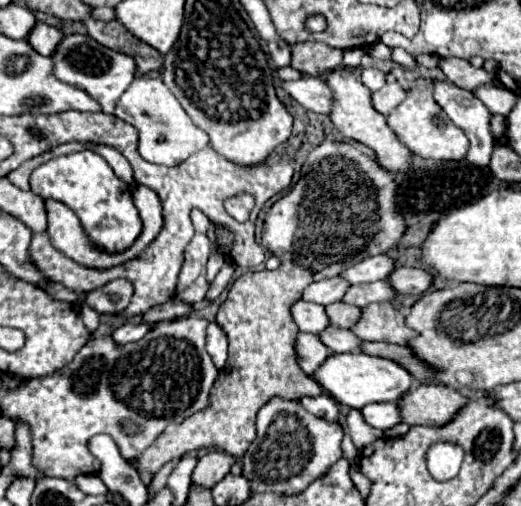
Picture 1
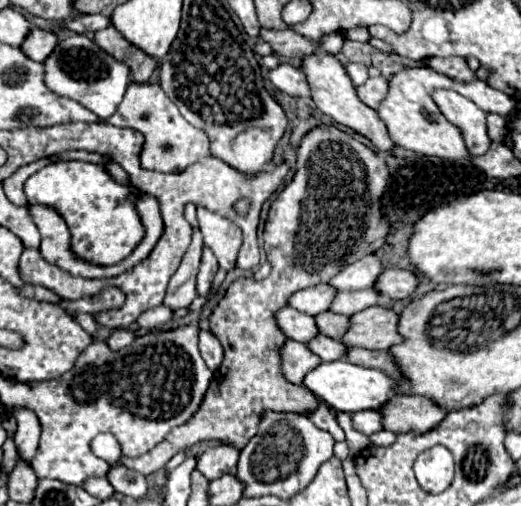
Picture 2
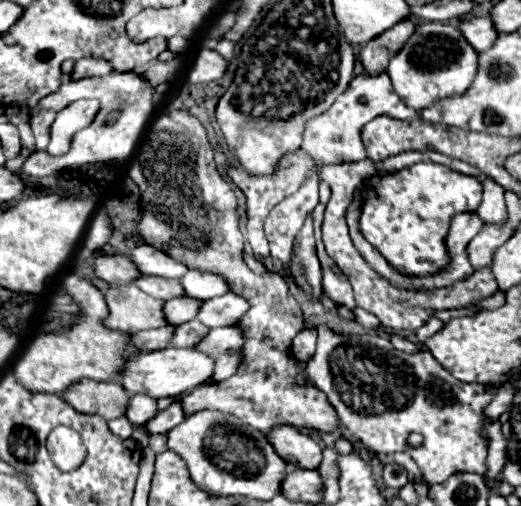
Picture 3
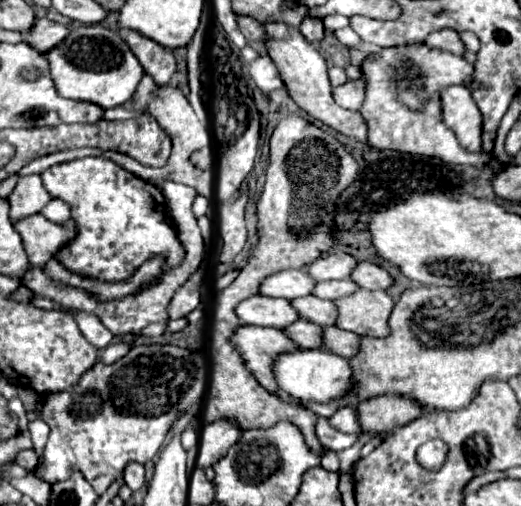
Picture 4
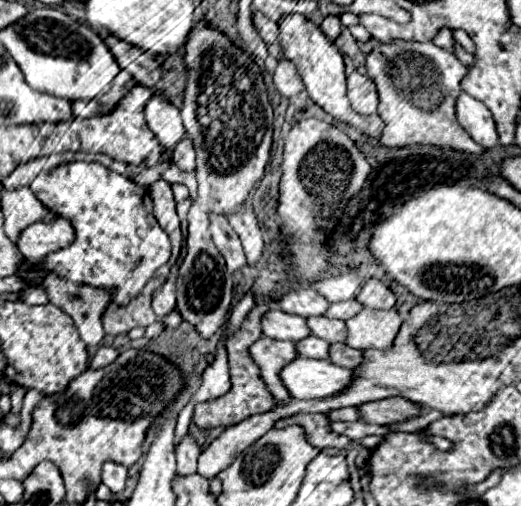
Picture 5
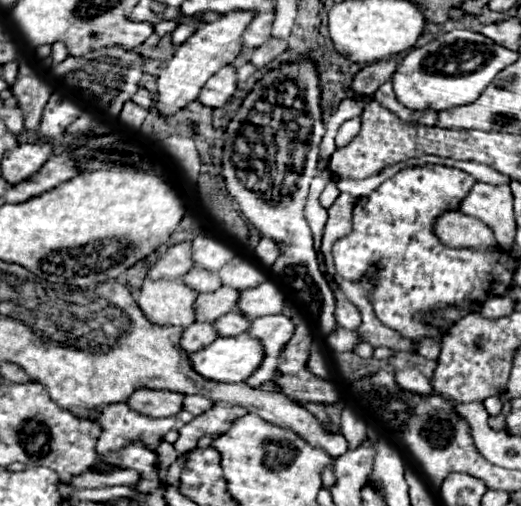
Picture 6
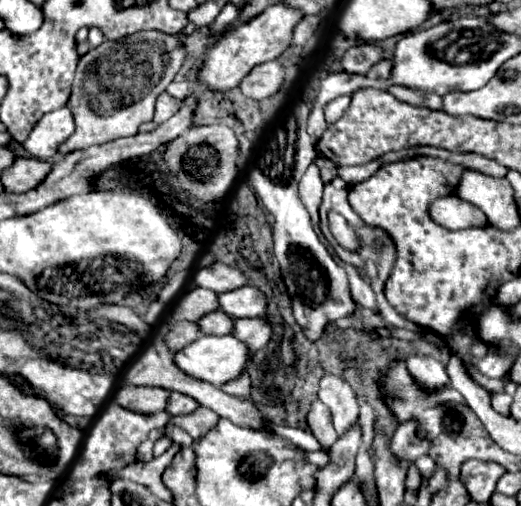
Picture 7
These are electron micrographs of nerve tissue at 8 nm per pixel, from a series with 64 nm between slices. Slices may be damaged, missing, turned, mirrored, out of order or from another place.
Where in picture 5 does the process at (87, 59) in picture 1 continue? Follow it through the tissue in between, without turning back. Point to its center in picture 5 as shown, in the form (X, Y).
(56, 53)

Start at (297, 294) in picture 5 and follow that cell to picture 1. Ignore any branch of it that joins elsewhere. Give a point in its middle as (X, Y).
(334, 290)

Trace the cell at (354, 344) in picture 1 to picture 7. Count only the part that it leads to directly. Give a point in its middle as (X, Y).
(216, 324)

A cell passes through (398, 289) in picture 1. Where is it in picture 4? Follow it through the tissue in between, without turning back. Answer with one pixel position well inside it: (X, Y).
(370, 276)

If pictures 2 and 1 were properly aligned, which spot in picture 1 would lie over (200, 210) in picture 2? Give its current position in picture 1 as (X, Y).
(200, 207)

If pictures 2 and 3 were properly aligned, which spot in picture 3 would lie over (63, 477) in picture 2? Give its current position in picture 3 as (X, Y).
(453, 471)

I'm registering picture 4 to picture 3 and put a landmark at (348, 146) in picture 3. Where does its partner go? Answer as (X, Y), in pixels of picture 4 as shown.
(178, 161)

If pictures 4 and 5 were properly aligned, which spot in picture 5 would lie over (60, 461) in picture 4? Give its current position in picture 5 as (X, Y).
(36, 460)

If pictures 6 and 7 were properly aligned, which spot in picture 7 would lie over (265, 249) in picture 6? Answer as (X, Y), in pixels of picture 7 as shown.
(269, 224)

